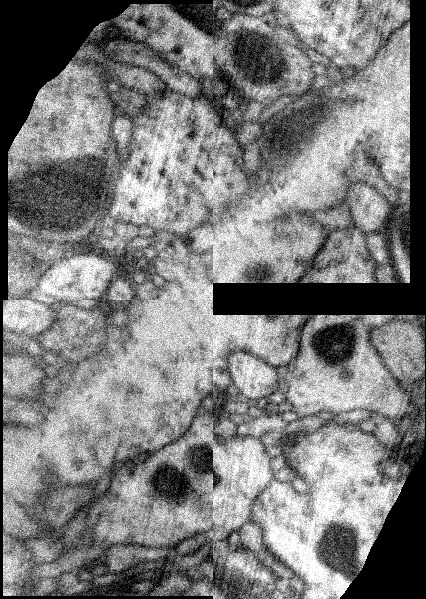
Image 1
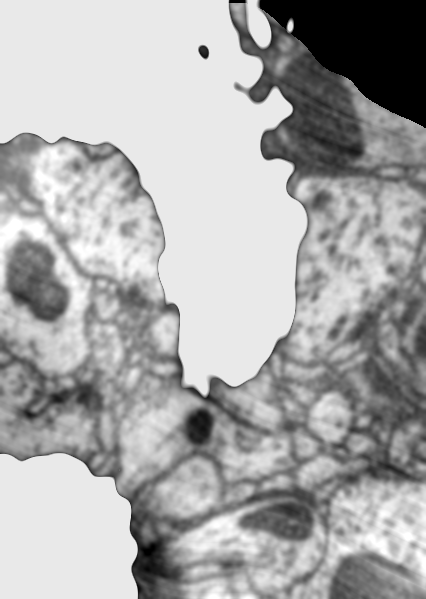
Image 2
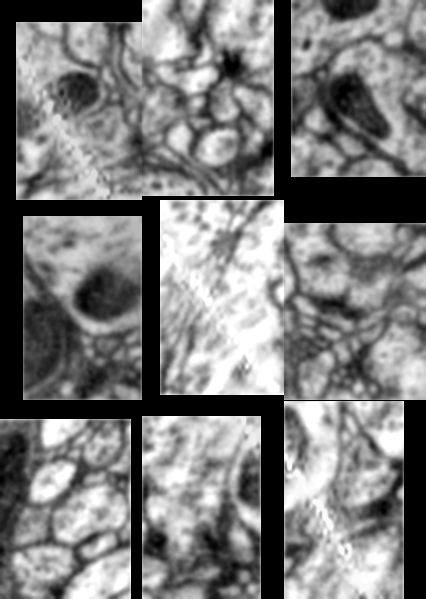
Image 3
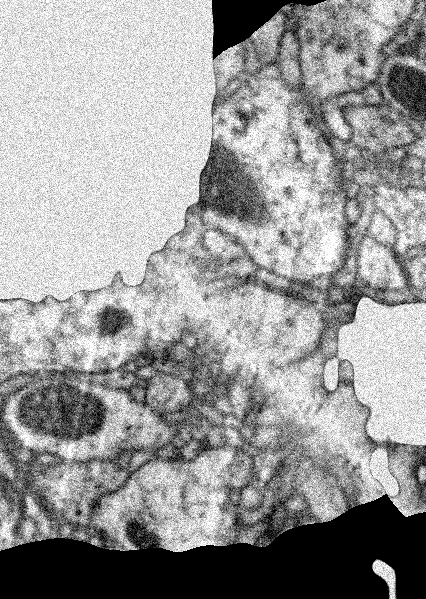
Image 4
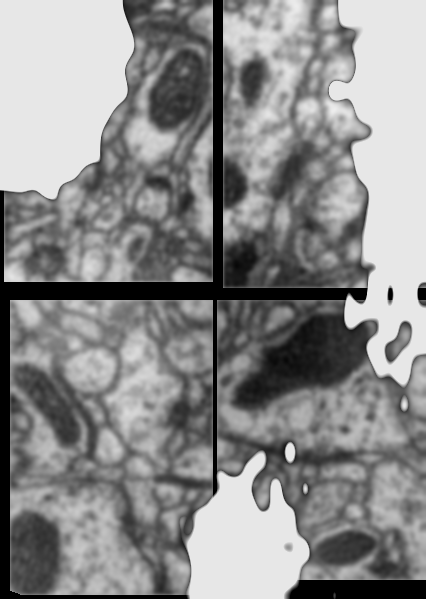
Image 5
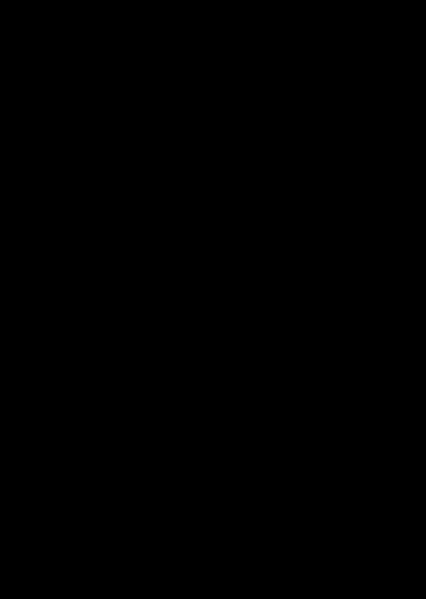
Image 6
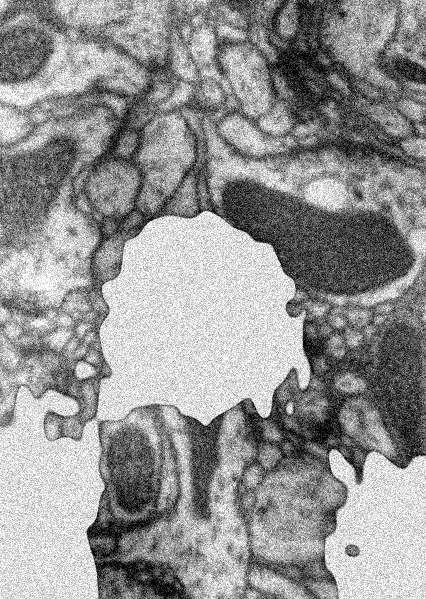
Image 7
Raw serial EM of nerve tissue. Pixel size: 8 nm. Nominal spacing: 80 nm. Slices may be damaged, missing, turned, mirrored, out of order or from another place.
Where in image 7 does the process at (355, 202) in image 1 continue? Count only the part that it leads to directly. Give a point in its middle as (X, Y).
(204, 47)

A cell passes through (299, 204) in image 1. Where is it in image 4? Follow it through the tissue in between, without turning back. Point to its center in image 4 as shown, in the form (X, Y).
(379, 267)

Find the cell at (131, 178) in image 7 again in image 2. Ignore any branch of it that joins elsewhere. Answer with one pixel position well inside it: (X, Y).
(189, 491)

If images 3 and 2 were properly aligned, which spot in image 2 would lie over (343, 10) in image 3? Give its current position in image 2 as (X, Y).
(350, 568)

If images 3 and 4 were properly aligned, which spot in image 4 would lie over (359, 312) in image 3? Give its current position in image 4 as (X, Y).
(257, 422)

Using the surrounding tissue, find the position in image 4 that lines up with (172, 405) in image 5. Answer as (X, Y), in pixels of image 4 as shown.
(340, 312)

